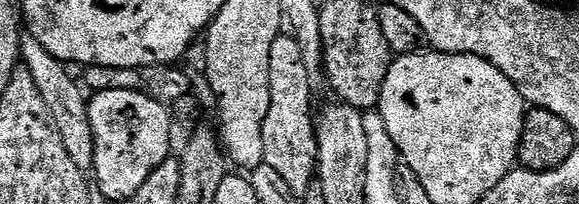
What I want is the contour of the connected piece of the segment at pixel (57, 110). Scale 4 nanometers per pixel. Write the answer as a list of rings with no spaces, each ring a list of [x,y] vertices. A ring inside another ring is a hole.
[[[25,35],[21,38],[21,60],[24,68],[31,71],[31,79],[35,79],[35,87],[39,87],[39,95],[43,95],[43,103],[47,103],[47,111],[51,111],[51,119],[55,119],[55,127],[59,131],[59,139],[63,139],[63,147],[67,155],[71,155],[71,163],[79,167],[79,171],[88,174],[95,163],[95,135],[91,135],[91,119],[89,103],[84,88],[68,73],[66,62],[55,59],[39,39]]]

